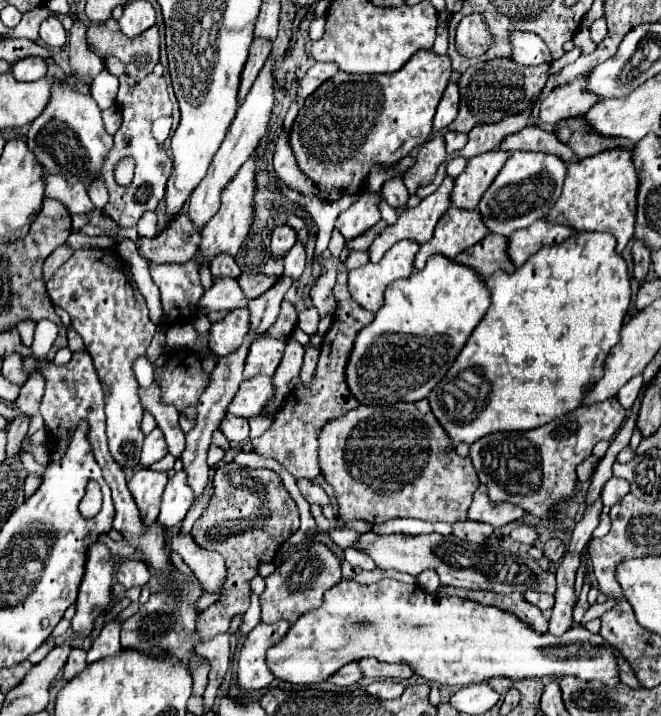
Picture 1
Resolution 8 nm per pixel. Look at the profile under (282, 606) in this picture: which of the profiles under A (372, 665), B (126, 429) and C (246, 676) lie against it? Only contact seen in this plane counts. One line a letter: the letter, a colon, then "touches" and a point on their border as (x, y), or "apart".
A: apart
B: apart
C: touches (277, 621)

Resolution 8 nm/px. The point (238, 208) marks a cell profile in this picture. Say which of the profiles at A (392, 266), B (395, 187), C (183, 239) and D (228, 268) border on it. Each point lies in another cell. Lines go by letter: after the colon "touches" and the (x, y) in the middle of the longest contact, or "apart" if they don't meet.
A: apart
B: apart
C: touches (200, 240)
D: touches (221, 253)

